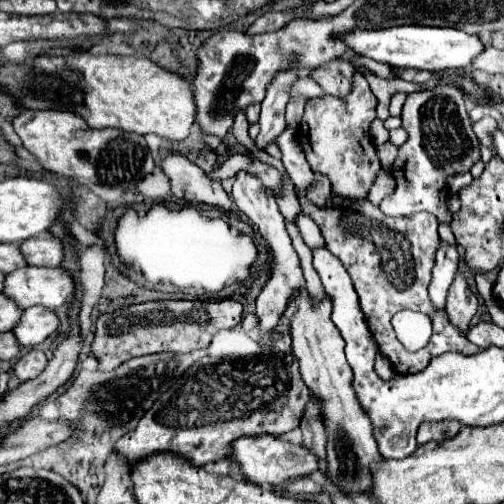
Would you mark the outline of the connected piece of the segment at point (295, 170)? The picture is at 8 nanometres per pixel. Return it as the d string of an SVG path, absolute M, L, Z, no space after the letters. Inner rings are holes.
M286 127L286 131L278 135L276 145L280 147L282 163L296 187L302 209L312 211L308 213L308 217L320 227L326 239L326 249L342 261L348 275L352 277L368 329L372 331L380 353L392 363L392 367L398 373L406 375L406 373L422 371L432 357L438 357L448 351L458 351L464 355L478 353L478 347L472 345L456 327L450 325L446 313L434 313L434 307L428 297L430 271L434 267L434 251L438 249L440 243L438 221L434 219L434 215L416 213L410 217L386 217L370 201L348 201L348 199L336 199L326 207L316 207L304 199L304 191L312 183L314 173L306 163L306 157L302 155L302 147L298 147L294 129ZM400 309L412 309L432 315L431 339L424 349L416 353L406 351L394 335L390 319Z

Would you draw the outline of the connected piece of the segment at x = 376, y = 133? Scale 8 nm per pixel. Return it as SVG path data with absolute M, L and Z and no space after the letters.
M376 119L374 125L370 125L370 135L374 139L374 145L382 145L388 141L388 129L384 127L384 123L380 119Z

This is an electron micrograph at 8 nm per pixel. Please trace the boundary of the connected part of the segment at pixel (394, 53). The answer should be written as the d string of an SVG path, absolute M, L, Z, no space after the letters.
M404 25L390 29L356 29L344 35L350 51L358 55L366 55L374 61L392 65L392 67L414 67L428 71L444 71L444 69L470 69L474 57L484 51L484 43L478 35L468 35L464 31L456 31L454 27L422 27L422 25Z

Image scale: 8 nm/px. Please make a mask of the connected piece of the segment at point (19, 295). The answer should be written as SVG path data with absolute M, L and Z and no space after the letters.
M22 267L6 275L2 293L14 299L20 309L42 305L54 311L72 299L76 285L74 277L60 267Z

